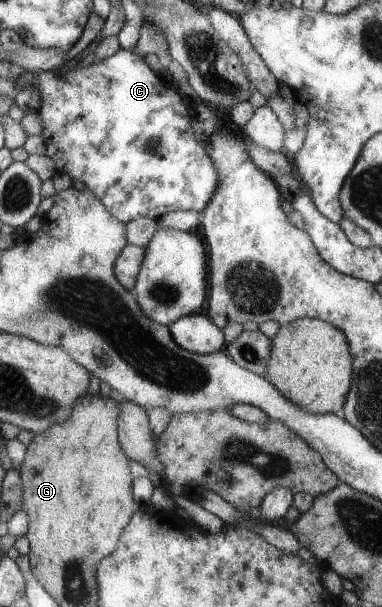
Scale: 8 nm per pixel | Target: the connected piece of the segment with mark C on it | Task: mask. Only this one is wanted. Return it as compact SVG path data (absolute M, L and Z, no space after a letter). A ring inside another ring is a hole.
M119 49L113 56L103 59L98 63L92 63L86 68L77 68L73 66L73 70L63 73L61 77L55 76L51 71L39 71L37 73L25 71L19 78L16 87L22 89L27 85L33 85L39 92L41 106L37 113L43 120L43 130L40 136L44 139L46 155L55 162L57 173L69 174L73 180L77 178L87 188L91 189L97 198L103 203L103 206L117 220L127 224L137 217L151 217L152 219L161 218L164 214L173 210L193 210L193 212L203 212L207 203L210 203L211 197L218 189L218 169L211 157L206 153L204 142L195 138L190 127L191 112L181 99L181 96L175 90L175 84L169 85L167 82L160 80L151 68L145 63L144 57L132 53L125 49ZM149 142L155 142L155 152L149 150Z

